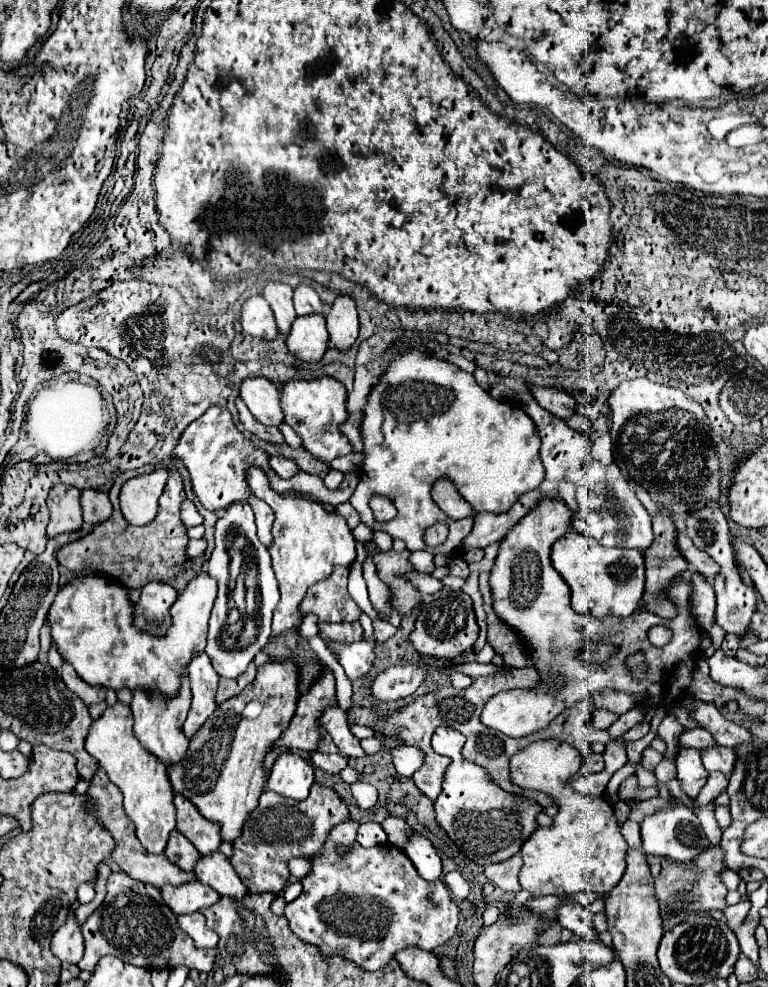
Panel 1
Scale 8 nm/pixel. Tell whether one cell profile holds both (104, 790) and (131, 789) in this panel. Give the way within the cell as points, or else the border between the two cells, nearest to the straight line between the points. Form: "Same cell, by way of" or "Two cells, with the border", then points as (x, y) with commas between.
Two cells, with the border (98, 765), (105, 769), (109, 780), (121, 791), (125, 812), (135, 823), (136, 835), (143, 848), (149, 854), (164, 854)

